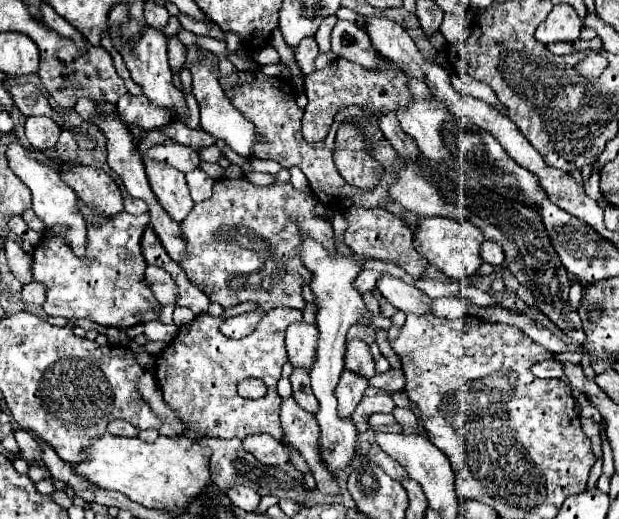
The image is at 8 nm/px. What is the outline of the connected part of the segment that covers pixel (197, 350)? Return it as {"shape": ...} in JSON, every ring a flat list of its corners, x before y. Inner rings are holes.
{"shape":[[245,303,225,309,219,317,201,313,191,323,183,325,177,337,155,357,155,377,161,385,165,403,175,411,187,429,221,439,245,439,253,433,269,433,277,441,285,443,285,435,279,423,281,397,277,393,277,379,281,377,283,363,287,361,285,329,291,321,301,321,303,315,291,307,277,307,261,317,257,329,251,335,243,339,225,337,219,331,223,319,243,311],[245,377,261,379,267,385,267,395,255,401,241,399,237,395,237,383]]}

